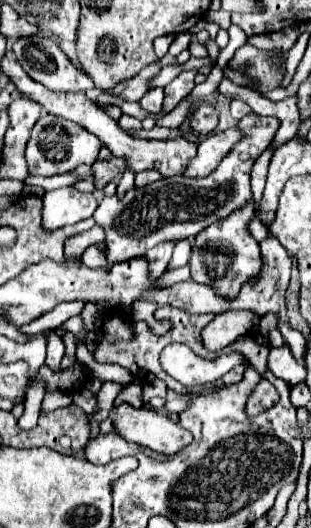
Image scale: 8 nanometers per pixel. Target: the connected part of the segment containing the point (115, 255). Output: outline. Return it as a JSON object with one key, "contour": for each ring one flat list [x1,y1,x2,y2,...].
{"contour":[[249,112,239,120,239,128,245,138,209,176,199,180,189,180,187,176,169,176,145,188,129,190,123,200,117,200,117,196,103,198,93,218,97,224,107,228,105,244,109,264,139,258,145,254,145,250,157,246,163,240,193,238,201,232,201,228,207,228,209,224,229,216,229,212,241,208,251,198,251,166,271,144,279,124,279,118]]}

